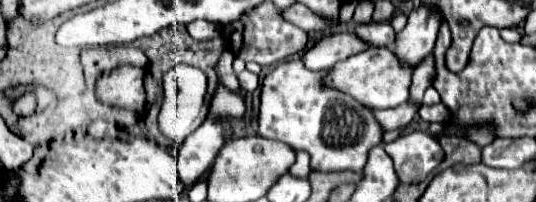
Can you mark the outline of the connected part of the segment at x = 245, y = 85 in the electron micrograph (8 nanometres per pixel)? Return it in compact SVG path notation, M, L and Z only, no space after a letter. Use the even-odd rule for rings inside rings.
M250 71L238 73L238 81L240 81L240 87L242 87L244 91L250 91L250 93L260 85L258 75L254 75L254 73L250 73Z

